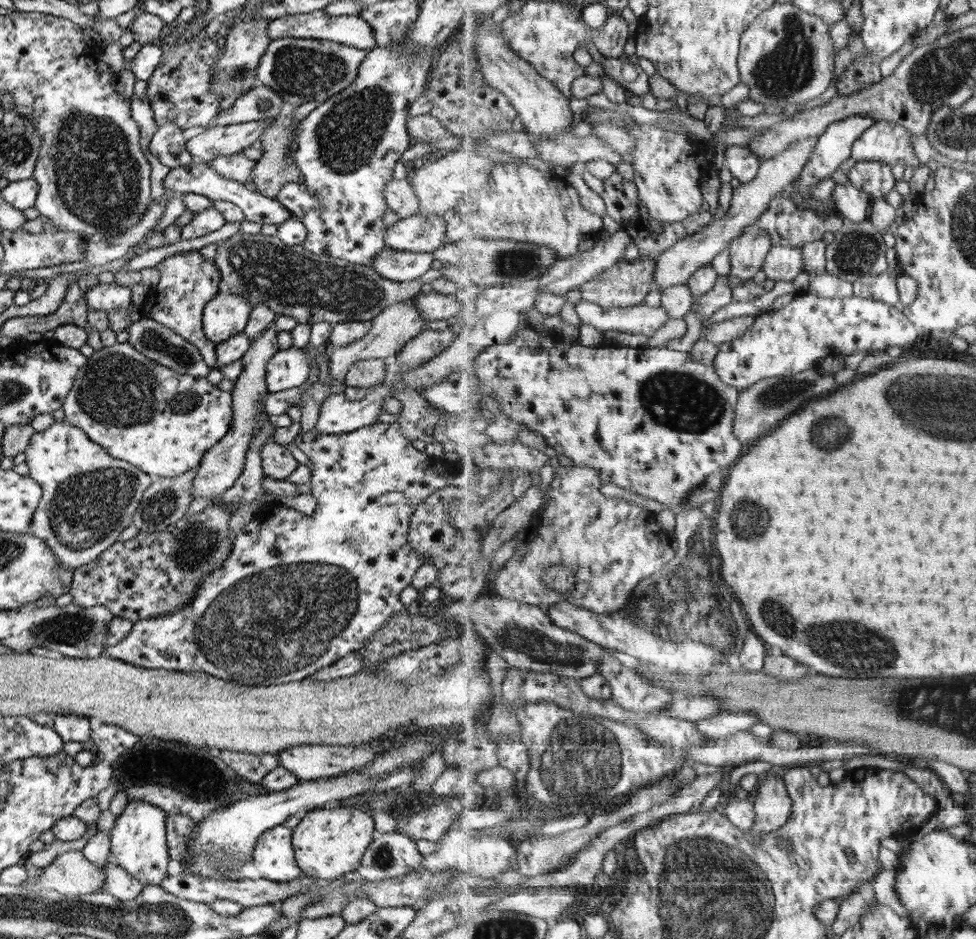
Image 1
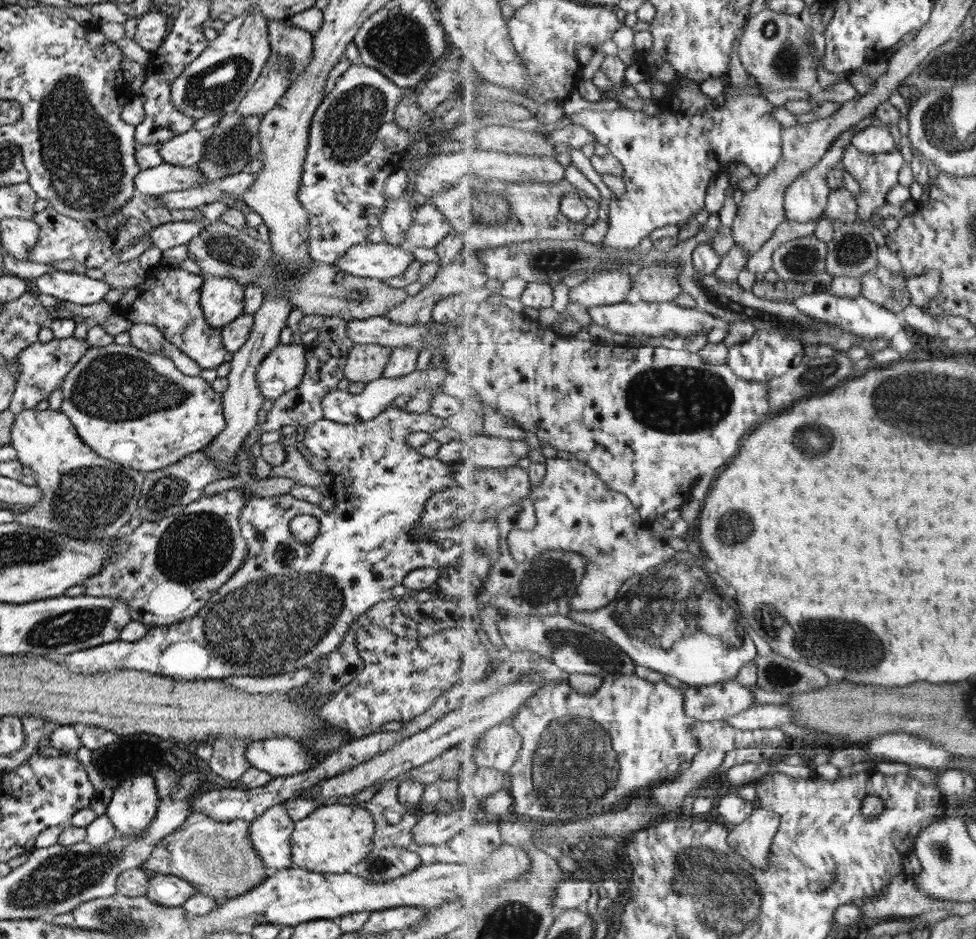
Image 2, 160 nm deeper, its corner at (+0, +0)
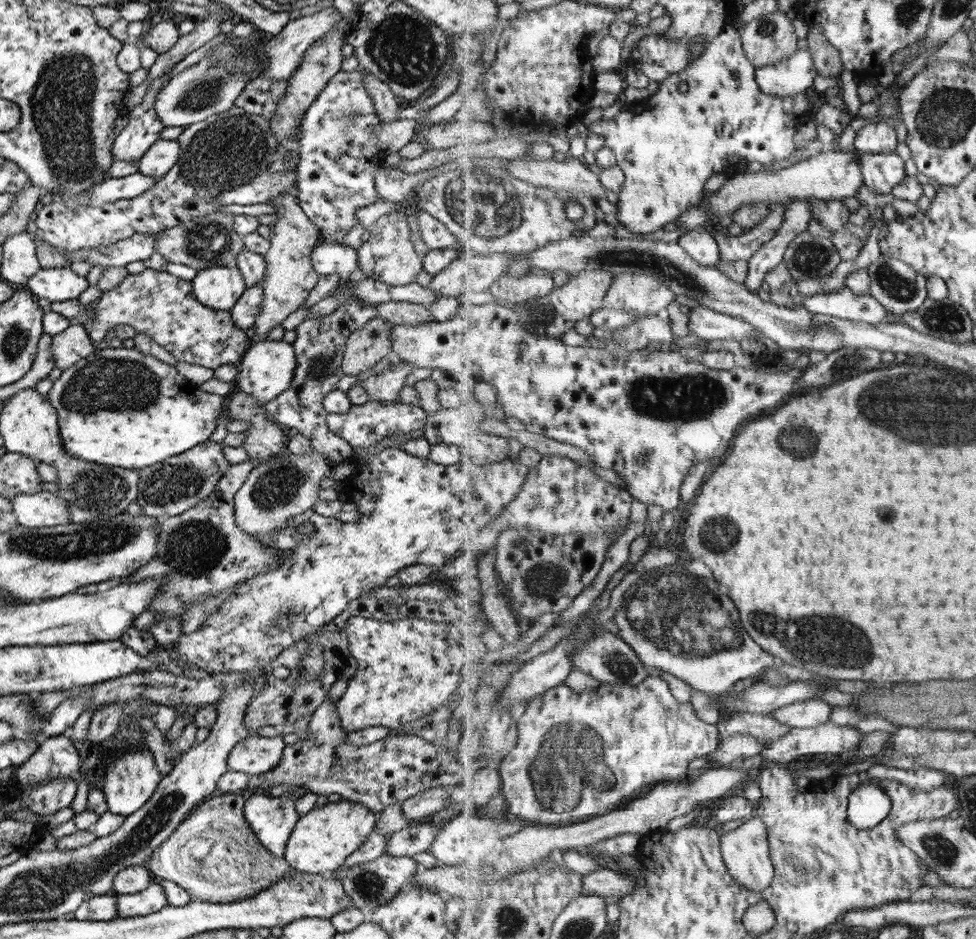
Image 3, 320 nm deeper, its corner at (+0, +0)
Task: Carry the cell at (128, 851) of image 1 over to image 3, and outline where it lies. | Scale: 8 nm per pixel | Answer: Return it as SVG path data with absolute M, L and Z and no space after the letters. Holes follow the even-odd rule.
M145 748L131 750L123 756L108 762L103 776L104 799L111 814L129 816L134 813L152 794L161 774L156 769L152 753Z

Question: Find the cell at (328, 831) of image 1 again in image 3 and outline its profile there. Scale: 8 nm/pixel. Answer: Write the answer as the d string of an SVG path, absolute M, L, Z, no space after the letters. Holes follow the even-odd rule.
M345 800L327 802L298 817L289 833L281 857L299 872L309 875L330 875L363 844L368 834L374 830L375 822L375 814L362 804Z

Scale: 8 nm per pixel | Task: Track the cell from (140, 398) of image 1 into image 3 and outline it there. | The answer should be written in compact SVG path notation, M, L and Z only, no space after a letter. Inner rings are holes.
M124 347L97 349L85 358L80 358L74 362L69 368L64 368L60 376L52 382L51 388L46 392L46 399L51 407L57 413L58 435L62 444L62 448L67 454L83 460L85 462L93 462L97 464L105 464L109 467L119 467L127 470L144 469L151 466L154 462L161 463L164 458L169 458L193 448L200 442L206 441L215 428L215 418L219 416L226 406L225 397L209 394L199 391L195 384L187 381L182 375L177 373L177 369L173 365L160 363L157 359L141 354L137 349Z

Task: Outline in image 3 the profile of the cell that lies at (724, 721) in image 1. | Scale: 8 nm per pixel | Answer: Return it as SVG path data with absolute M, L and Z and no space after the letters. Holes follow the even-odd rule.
M821 699L805 700L779 708L771 714L791 728L813 728L831 720L833 706Z

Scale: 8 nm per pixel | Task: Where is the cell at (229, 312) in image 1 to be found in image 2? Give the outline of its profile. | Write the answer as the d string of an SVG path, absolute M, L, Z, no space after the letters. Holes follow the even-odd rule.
M204 276L199 289L199 304L209 326L221 330L244 310L244 291L233 279Z

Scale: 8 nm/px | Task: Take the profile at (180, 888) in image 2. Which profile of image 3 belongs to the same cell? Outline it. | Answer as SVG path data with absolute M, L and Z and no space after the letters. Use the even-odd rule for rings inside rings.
M156 879L137 894L115 893L116 916L121 918L145 916L167 905L164 897L163 889L156 884Z

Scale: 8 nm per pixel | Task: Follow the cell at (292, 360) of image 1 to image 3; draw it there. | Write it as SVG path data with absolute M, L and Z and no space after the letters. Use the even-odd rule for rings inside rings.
M282 340L257 341L251 343L242 353L235 386L238 386L244 393L250 394L254 402L257 401L257 404L263 406L288 388L294 368L295 353L291 344Z

